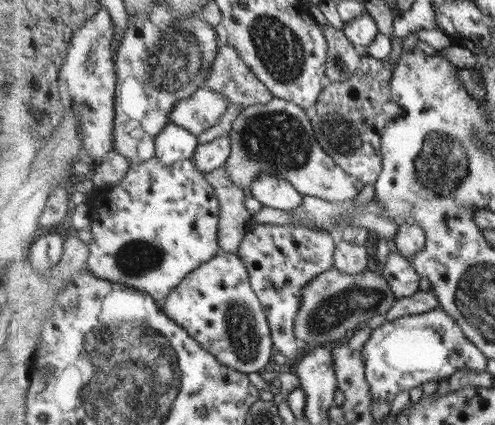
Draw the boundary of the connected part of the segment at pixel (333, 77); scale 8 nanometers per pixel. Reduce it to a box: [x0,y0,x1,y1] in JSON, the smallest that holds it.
[323,24,364,83]

